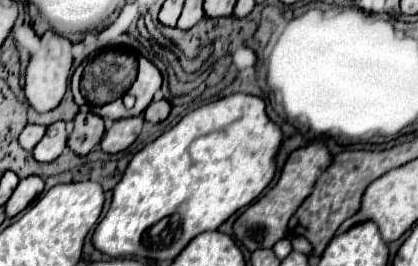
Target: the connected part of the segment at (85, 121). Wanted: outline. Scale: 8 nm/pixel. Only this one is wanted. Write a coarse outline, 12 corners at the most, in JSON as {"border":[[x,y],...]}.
{"border":[[78,112],[68,148],[86,156],[102,138],[104,120]]}

